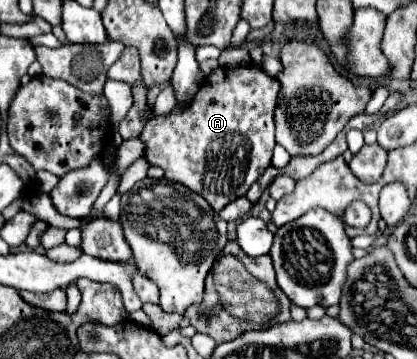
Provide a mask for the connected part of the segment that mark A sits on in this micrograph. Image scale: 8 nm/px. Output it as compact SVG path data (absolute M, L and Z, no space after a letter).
M256 46L250 50L254 60L252 66L242 68L216 68L206 76L206 82L192 98L188 108L180 108L178 104L172 112L158 116L154 108L148 106L148 124L144 124L144 132L140 132L140 140L144 142L144 160L150 166L160 166L166 172L166 178L172 182L180 182L188 186L192 192L200 194L208 200L214 212L220 212L226 204L246 194L246 190L262 176L262 172L270 166L274 142L274 108L280 92L280 84L276 78L268 76L260 68L262 48Z

